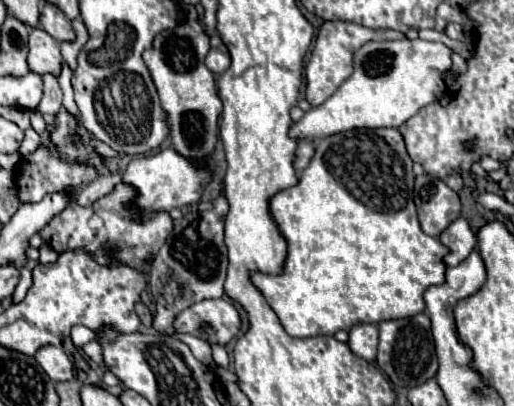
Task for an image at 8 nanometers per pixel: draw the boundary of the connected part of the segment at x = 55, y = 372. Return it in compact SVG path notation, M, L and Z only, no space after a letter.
M50 344L42 346L36 352L36 360L54 382L64 382L72 378L74 366L62 348L50 346Z

